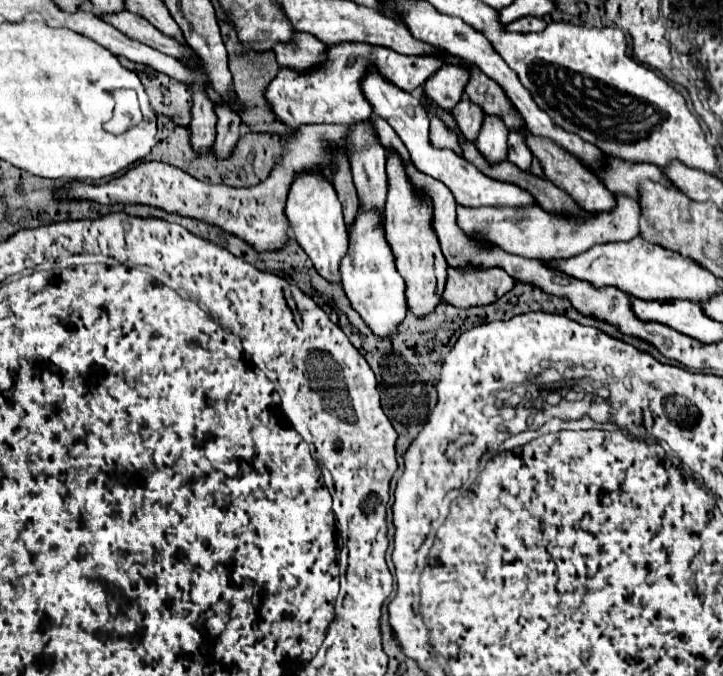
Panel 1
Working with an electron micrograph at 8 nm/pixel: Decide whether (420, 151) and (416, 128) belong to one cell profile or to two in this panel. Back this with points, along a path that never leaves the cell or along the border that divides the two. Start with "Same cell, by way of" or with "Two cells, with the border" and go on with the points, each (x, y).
Same cell, by way of (417, 140)

